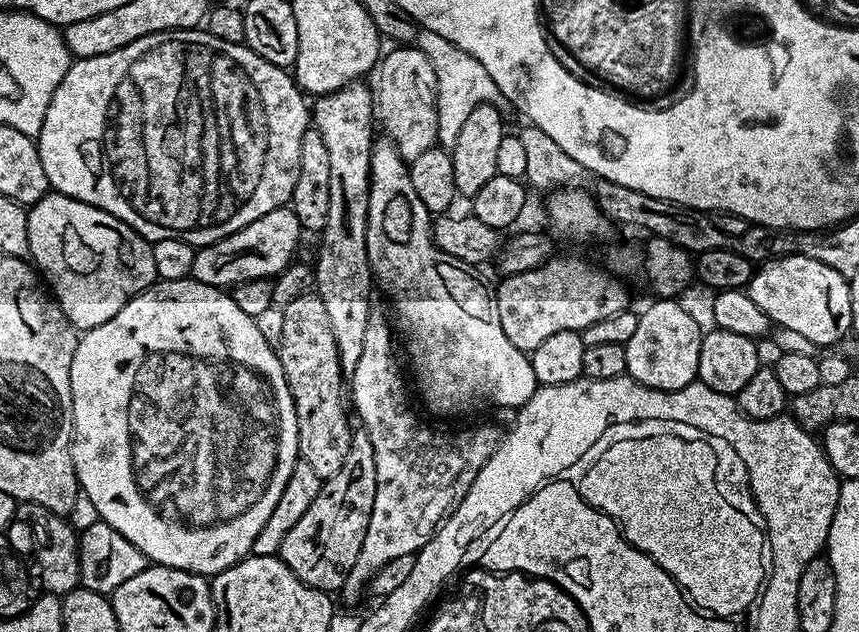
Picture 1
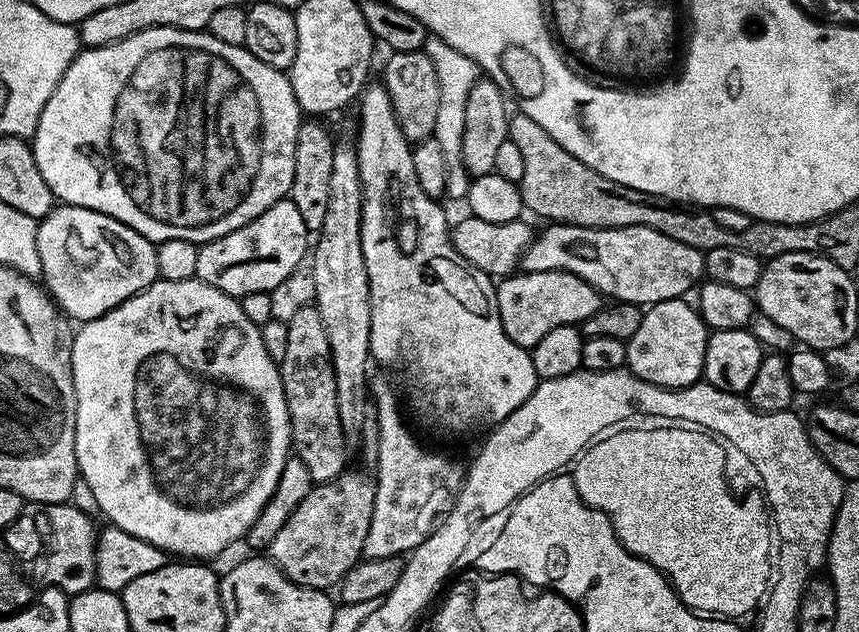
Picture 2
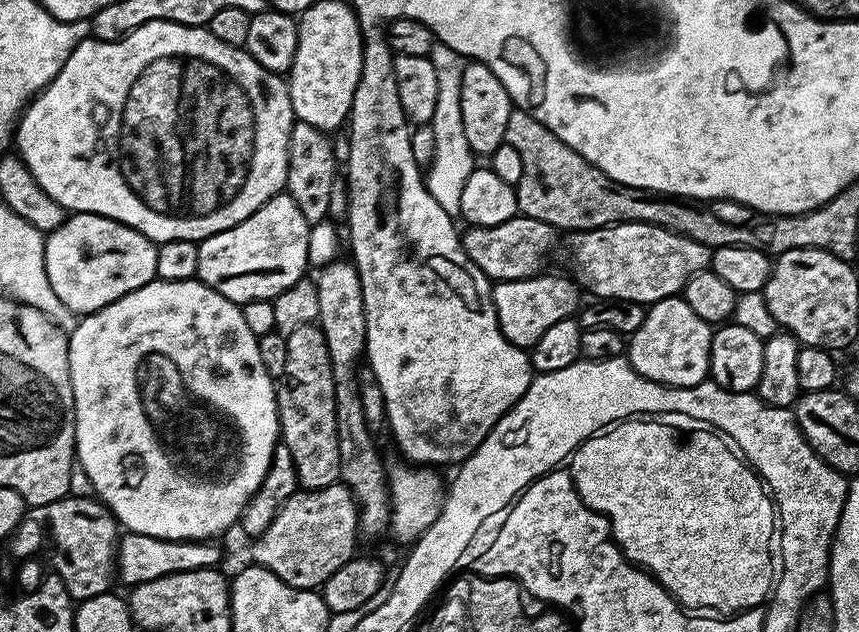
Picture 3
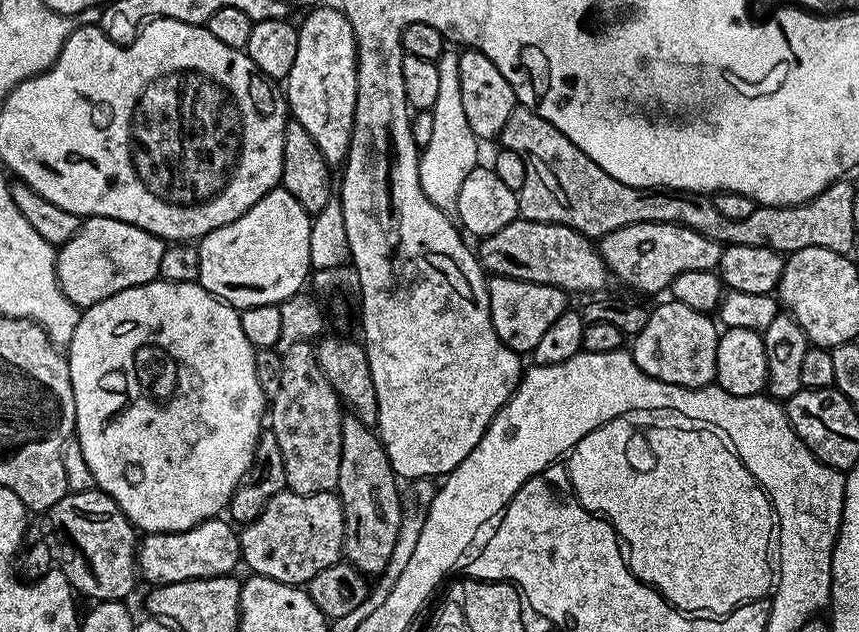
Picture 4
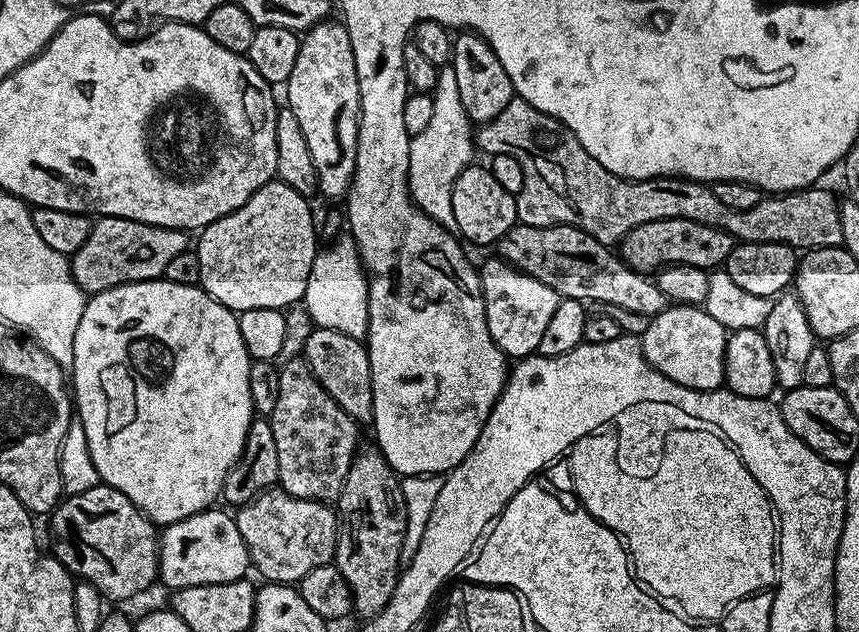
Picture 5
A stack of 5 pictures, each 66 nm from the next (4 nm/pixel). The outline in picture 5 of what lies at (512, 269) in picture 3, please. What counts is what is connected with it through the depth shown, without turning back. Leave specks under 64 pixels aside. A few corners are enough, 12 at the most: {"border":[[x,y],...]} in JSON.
{"border":[[517,222],[499,259],[565,300],[657,316],[651,275],[575,224]]}

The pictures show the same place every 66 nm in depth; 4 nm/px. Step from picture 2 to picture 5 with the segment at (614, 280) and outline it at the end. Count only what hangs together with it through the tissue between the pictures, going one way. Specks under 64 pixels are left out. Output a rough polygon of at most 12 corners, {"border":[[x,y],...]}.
{"border":[[682,218],[646,222],[619,255],[636,272],[716,270],[730,234]]}

